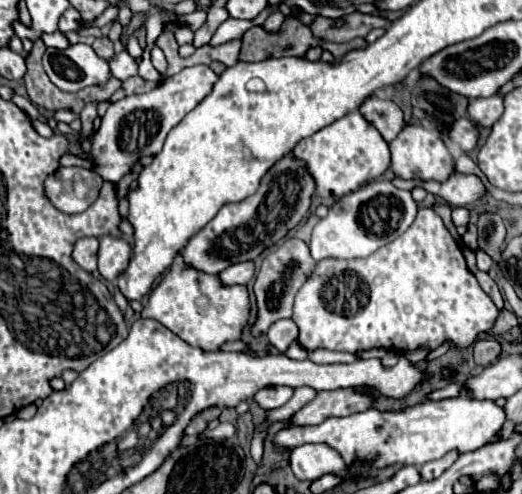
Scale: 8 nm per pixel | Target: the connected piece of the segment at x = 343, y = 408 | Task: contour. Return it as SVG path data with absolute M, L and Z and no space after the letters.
M339 388L331 392L319 392L313 402L303 406L297 414L293 414L293 422L299 426L319 424L329 416L349 416L355 412L363 412L373 406L373 396L359 392L355 388Z

